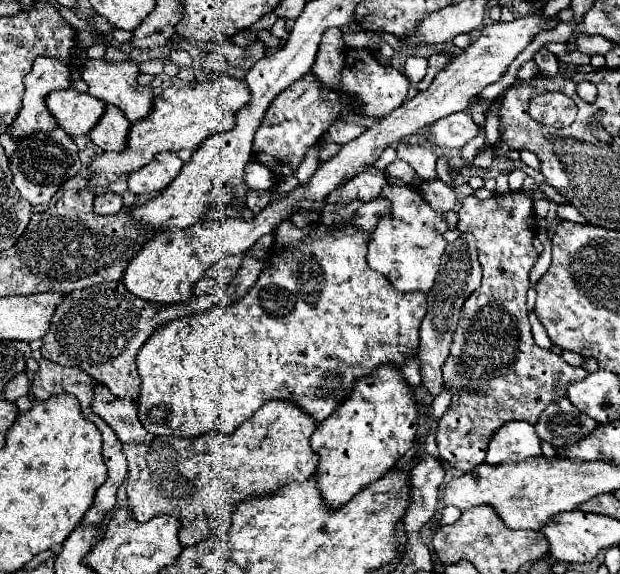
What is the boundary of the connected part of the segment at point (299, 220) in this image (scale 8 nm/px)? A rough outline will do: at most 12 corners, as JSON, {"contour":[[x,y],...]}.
{"contour":[[299,210],[291,216],[293,226],[305,224],[319,220],[319,212]]}

